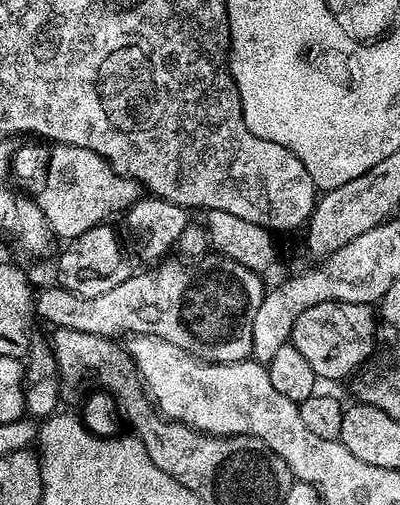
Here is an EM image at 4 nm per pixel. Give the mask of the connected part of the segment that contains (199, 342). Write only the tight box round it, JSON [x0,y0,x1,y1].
[33,254,265,364]

